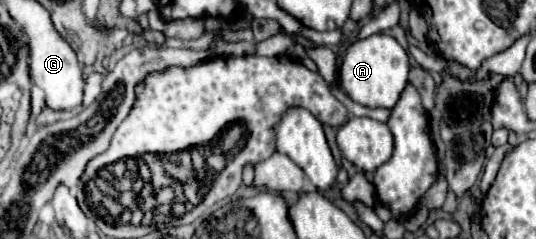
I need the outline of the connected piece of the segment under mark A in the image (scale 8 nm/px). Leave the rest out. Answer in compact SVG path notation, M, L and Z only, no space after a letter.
M374 34L348 46L340 68L340 84L344 92L358 104L368 108L392 108L408 84L410 58L408 52L386 34Z

